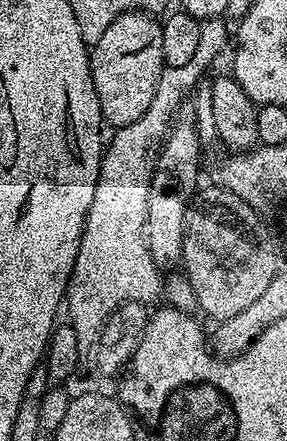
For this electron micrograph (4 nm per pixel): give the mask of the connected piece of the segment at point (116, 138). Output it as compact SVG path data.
M221 18L201 21L199 50L195 50L195 55L185 65L165 67L159 86L155 86L155 98L151 98L151 106L147 106L143 118L135 118L135 122L116 129L104 145L95 198L91 198L91 210L85 219L75 266L69 276L69 285L65 287L63 301L64 307L69 307L67 320L73 325L82 354L94 351L105 324L117 308L127 303L144 306L158 303L162 273L151 258L149 244L145 240L149 183L153 167L157 165L157 154L169 134L173 112L190 95L197 79L212 66L213 59L224 50L225 39L228 36L230 39L231 32L225 29L225 22Z

